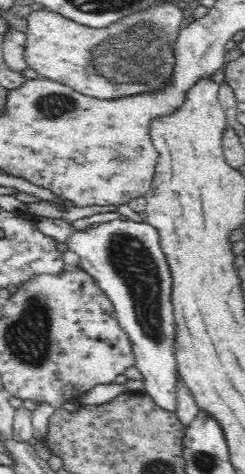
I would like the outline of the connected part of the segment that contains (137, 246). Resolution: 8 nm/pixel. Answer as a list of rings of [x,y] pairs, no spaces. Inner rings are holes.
[[[128,215],[118,216],[116,221],[100,225],[94,229],[90,237],[88,231],[76,231],[68,222],[62,219],[38,218],[38,227],[42,233],[51,235],[56,243],[65,242],[70,250],[78,255],[88,255],[84,261],[84,271],[98,275],[94,277],[94,284],[101,290],[104,297],[108,297],[114,318],[118,326],[124,330],[130,350],[134,356],[134,367],[142,373],[144,389],[150,397],[164,409],[174,412],[174,391],[176,391],[176,360],[174,360],[174,314],[172,313],[172,276],[168,270],[166,256],[160,247],[158,231],[148,223],[136,223],[136,218]],[[128,217],[128,219],[122,219]],[[80,235],[88,235],[80,237]]]

